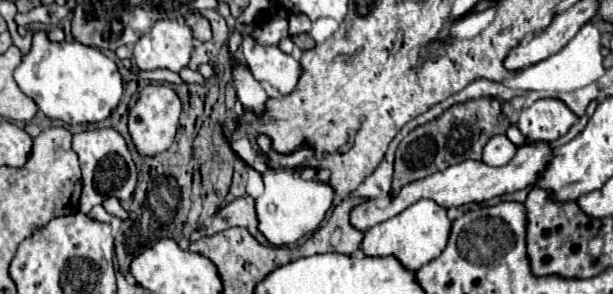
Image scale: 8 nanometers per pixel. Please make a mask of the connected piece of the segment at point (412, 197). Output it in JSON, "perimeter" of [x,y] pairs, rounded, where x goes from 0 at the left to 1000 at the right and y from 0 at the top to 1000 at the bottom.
{"perimeter":[[[873,480],[866,493],[850,493],[843,507],[840,534],[821,568],[801,568],[788,548],[755,548],[755,554],[746,554],[742,568],[729,568],[729,582],[716,582],[710,595],[700,595],[697,609],[684,609],[684,622],[667,622],[664,636],[657,636],[657,650],[651,663],[644,663],[638,677],[638,697],[631,711],[612,704],[608,684],[599,684],[599,690],[579,704],[579,718],[573,718],[573,759],[579,759],[579,772],[586,772],[589,786],[599,786],[622,752],[631,752],[631,745],[651,731],[657,711],[664,711],[667,697],[674,697],[684,677],[706,677],[719,704],[732,711],[732,704],[749,704],[749,697],[772,690],[772,684],[785,690],[785,684],[804,677],[804,670],[840,656],[847,643],[873,629],[879,616],[879,595],[892,575],[899,541],[902,541],[902,507],[899,507],[896,480]]]}

